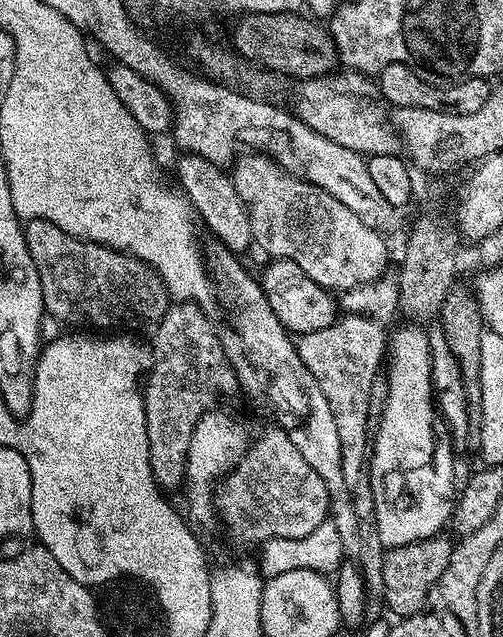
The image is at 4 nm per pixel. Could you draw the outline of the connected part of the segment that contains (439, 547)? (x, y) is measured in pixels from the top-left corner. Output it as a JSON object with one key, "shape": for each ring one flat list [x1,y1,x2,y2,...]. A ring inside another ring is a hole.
{"shape":[[445,533,433,534,431,538,416,540,412,544,389,547,383,553,384,599,386,606,398,618,411,618,426,608,428,592,444,576,444,568,448,568,448,560,452,556,454,542,445,538]]}

